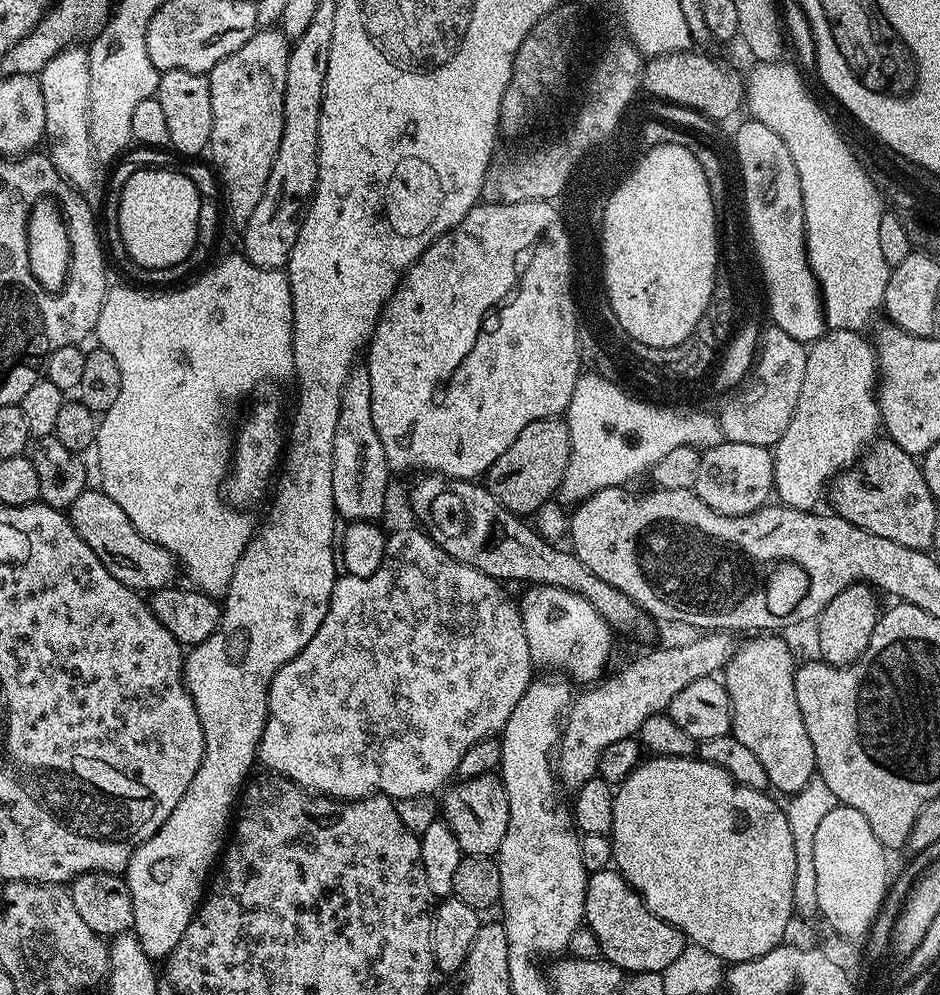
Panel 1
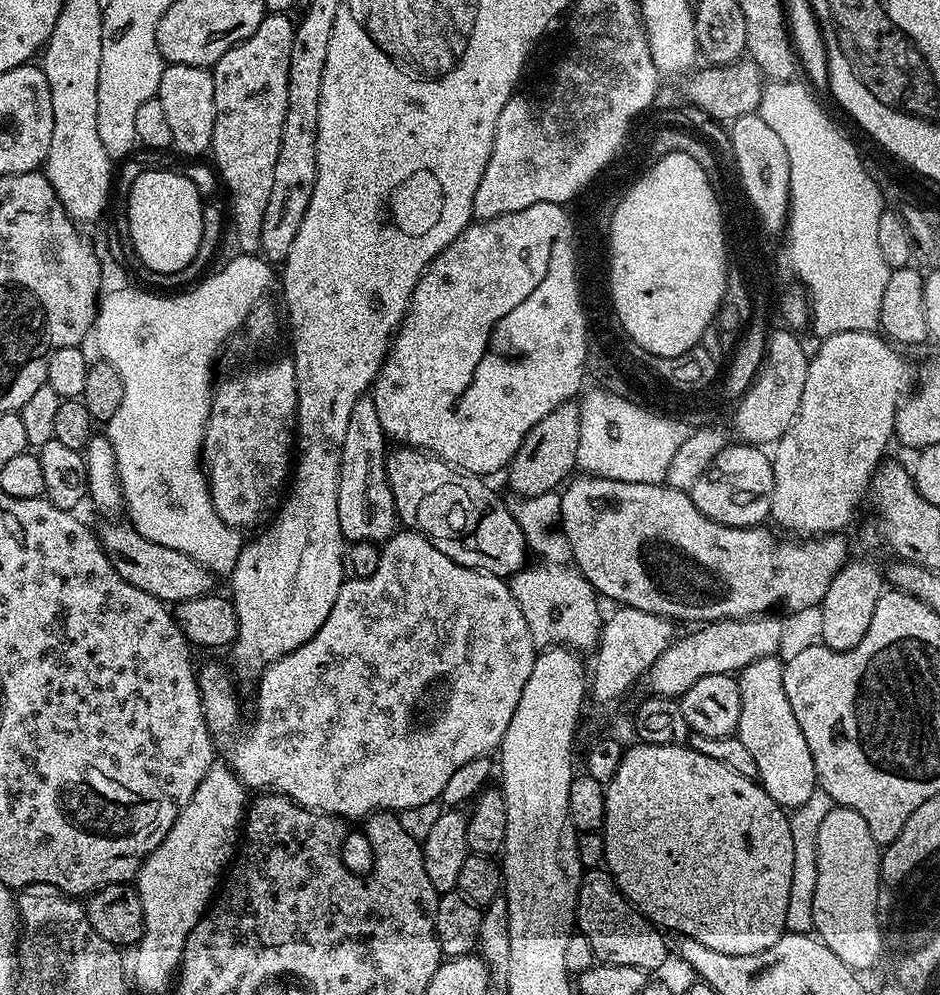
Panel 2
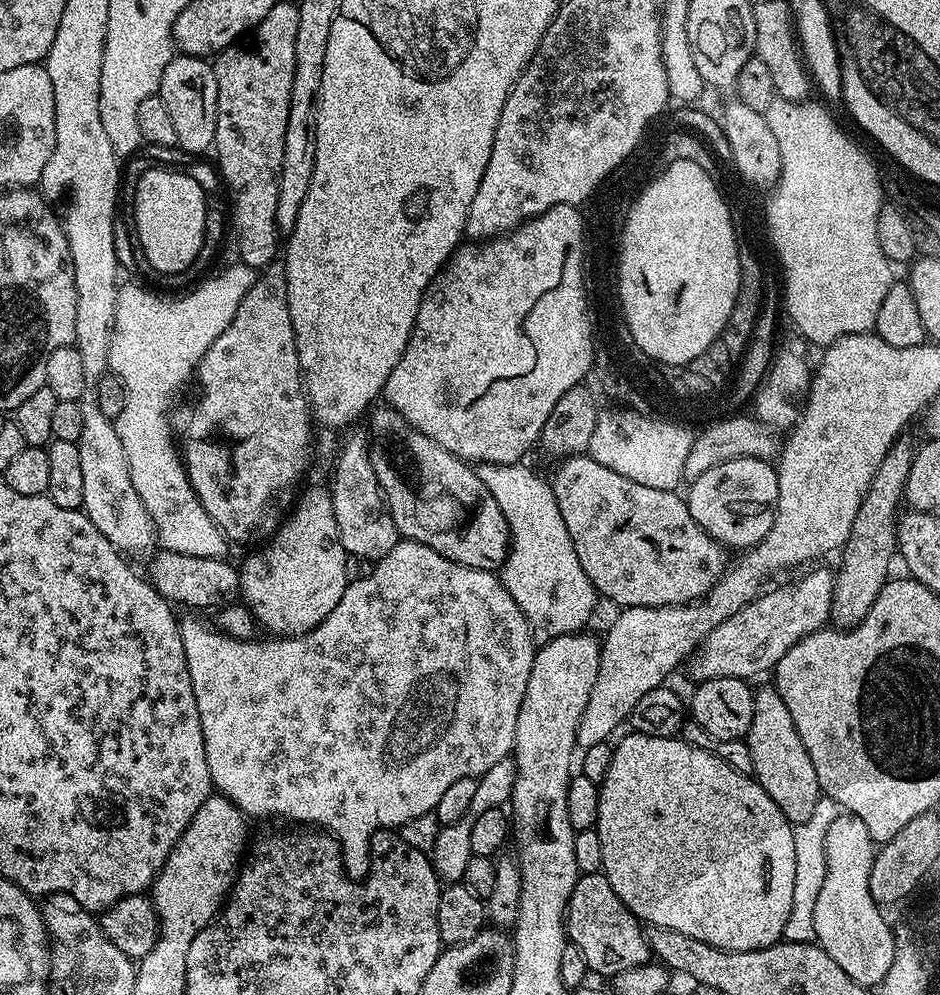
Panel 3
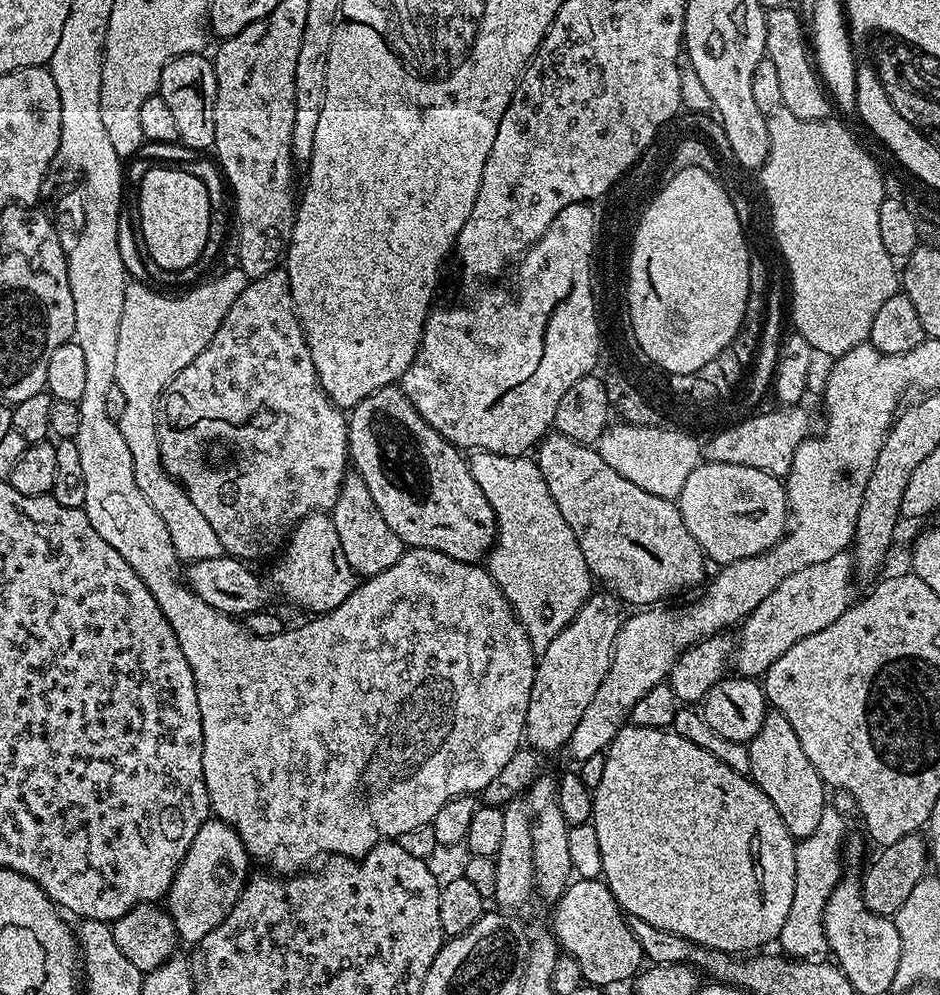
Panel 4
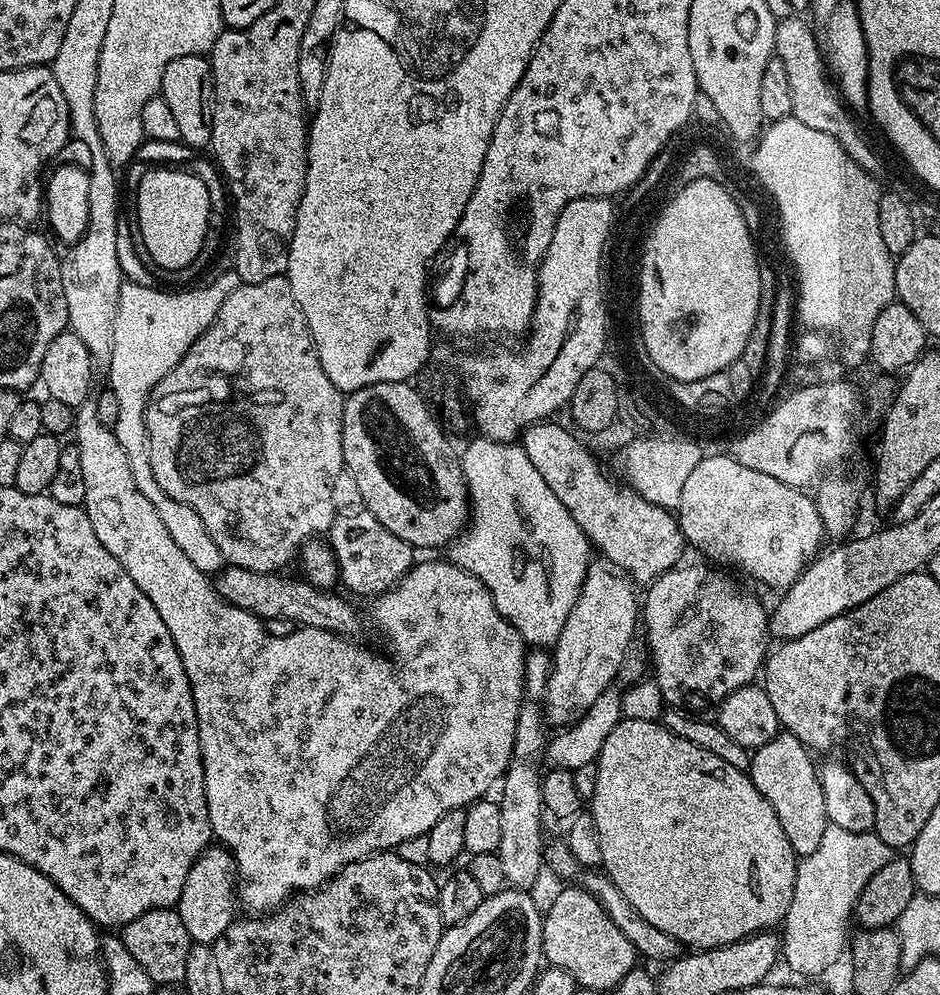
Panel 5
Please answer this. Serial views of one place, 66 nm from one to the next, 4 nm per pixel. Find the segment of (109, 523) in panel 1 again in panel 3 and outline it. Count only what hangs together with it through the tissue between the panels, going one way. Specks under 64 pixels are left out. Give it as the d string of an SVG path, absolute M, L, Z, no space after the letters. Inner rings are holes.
M167 550L157 551L152 558L153 560L148 564L148 572L146 571L147 579L158 590L158 594L165 596L173 605L185 604L188 610L196 610L192 608L219 610L225 605L233 603L240 596L240 574L237 565L235 563L227 564L227 559L218 556L206 558L194 554L178 554Z

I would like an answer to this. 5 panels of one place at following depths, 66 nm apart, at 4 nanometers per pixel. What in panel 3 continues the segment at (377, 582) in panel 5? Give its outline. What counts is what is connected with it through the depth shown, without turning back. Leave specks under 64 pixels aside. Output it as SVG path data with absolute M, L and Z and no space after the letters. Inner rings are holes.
M367 435L352 436L344 444L336 460L336 473L330 483L334 518L338 522L338 534L349 557L375 562L382 559L400 541L401 534L394 526L394 518L388 512L384 496L374 474L370 440Z

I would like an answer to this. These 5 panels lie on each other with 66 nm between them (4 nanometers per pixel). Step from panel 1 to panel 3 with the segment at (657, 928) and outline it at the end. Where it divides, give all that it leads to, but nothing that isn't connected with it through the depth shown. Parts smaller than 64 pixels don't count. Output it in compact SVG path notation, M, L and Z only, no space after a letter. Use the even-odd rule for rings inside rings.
M603 871L585 872L576 881L566 913L566 936L571 944L582 950L589 973L596 975L597 972L605 978L637 968L650 960L648 937L641 921L624 905L622 898L614 894L614 886L610 886Z

